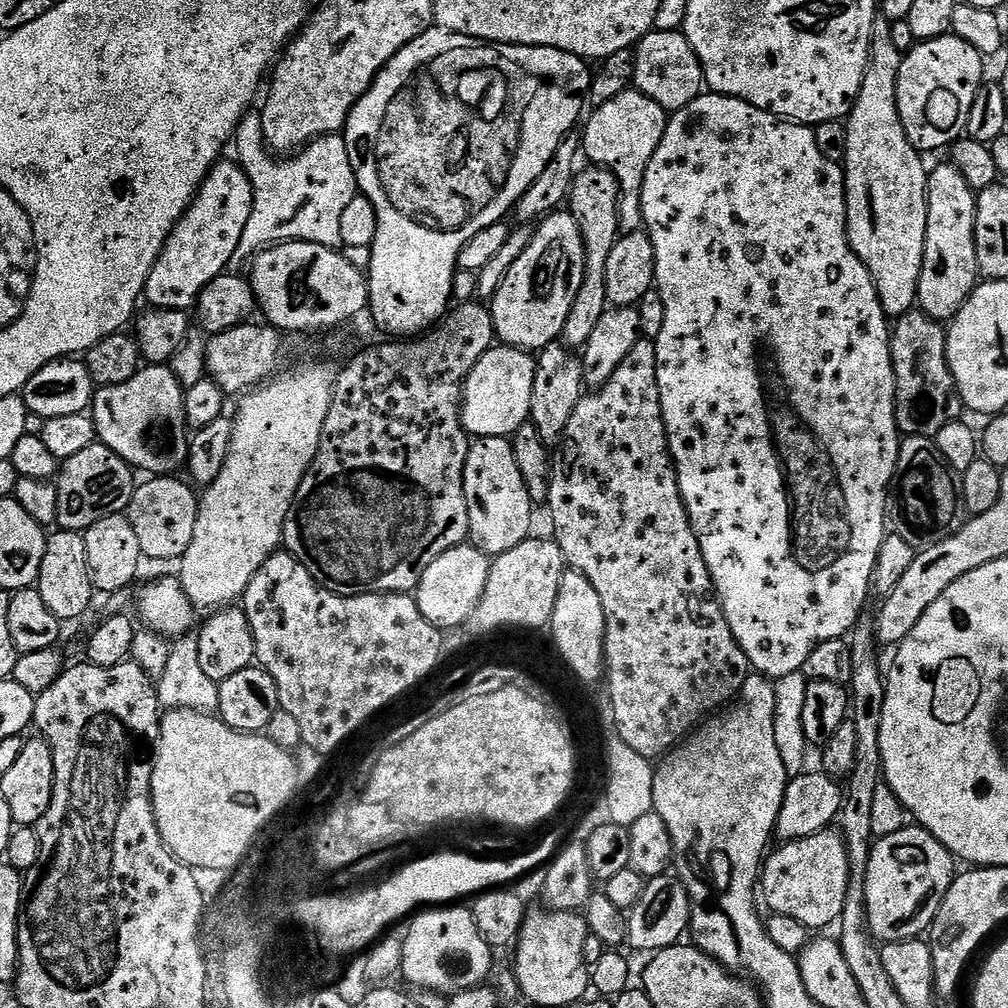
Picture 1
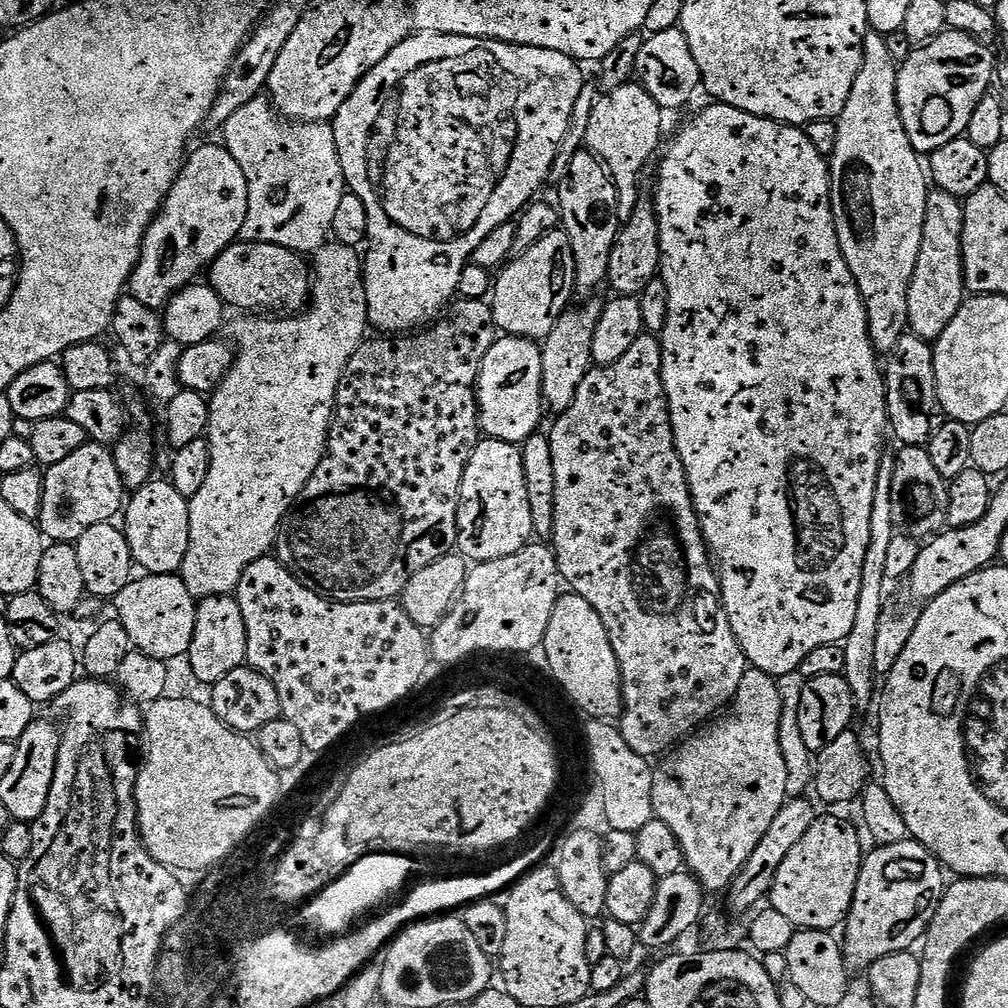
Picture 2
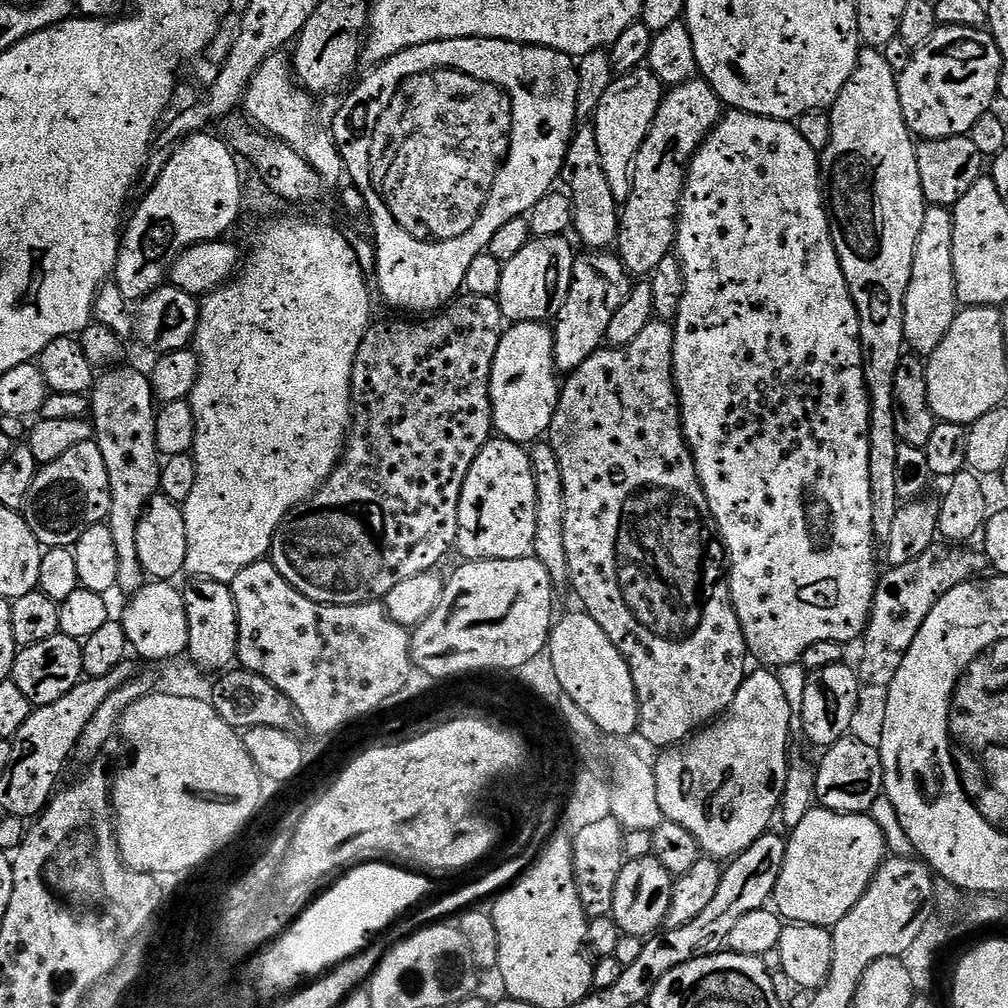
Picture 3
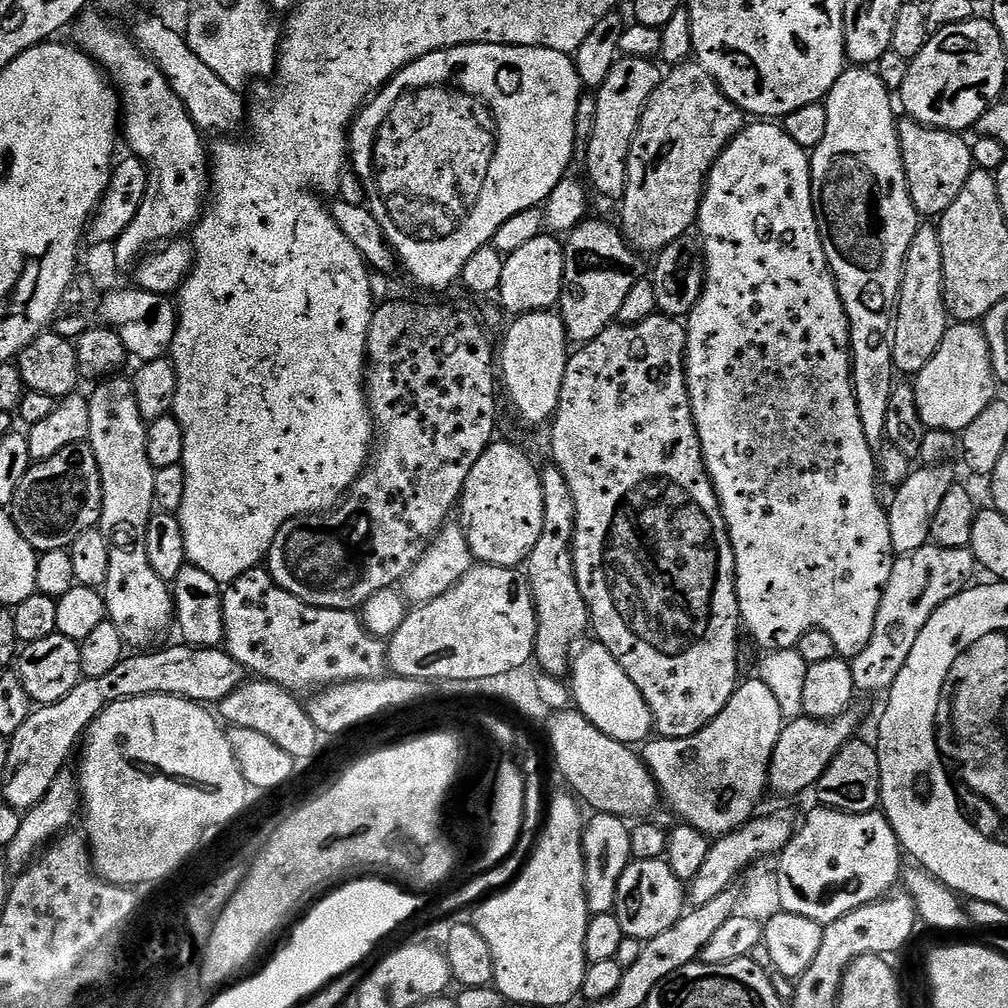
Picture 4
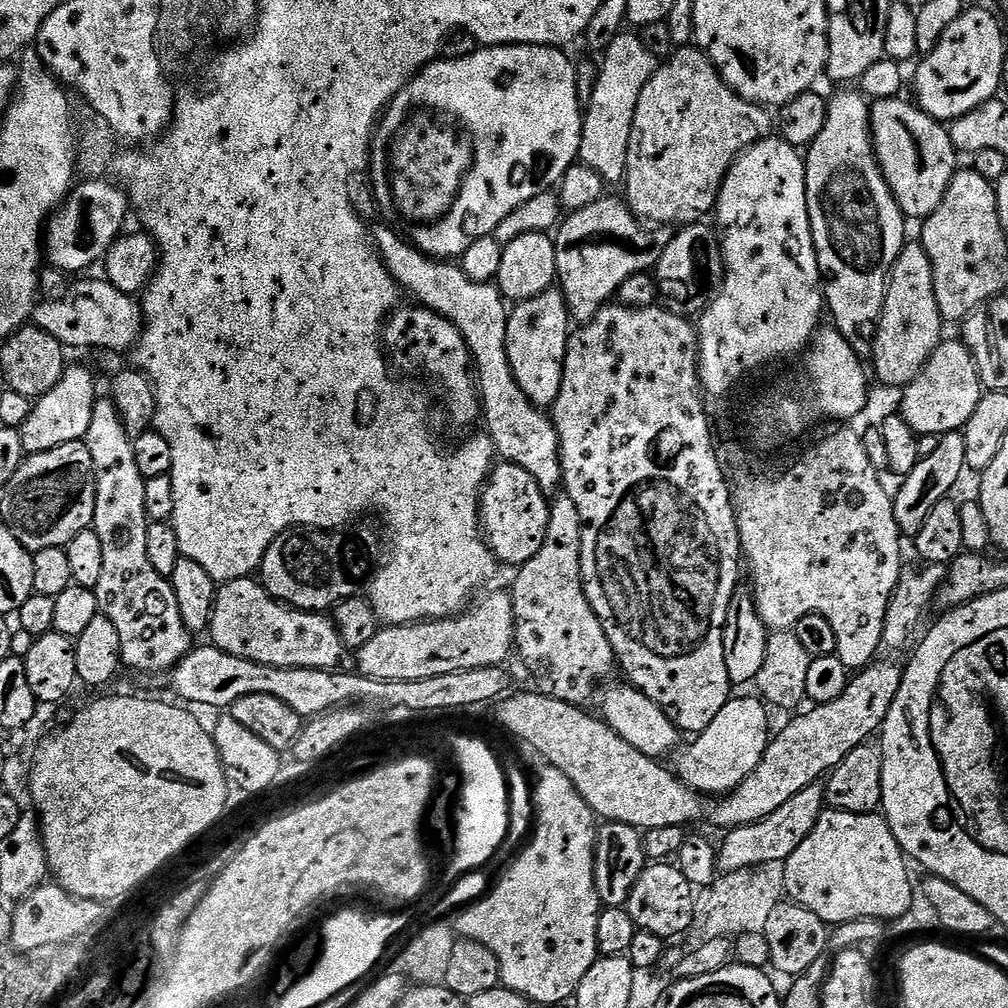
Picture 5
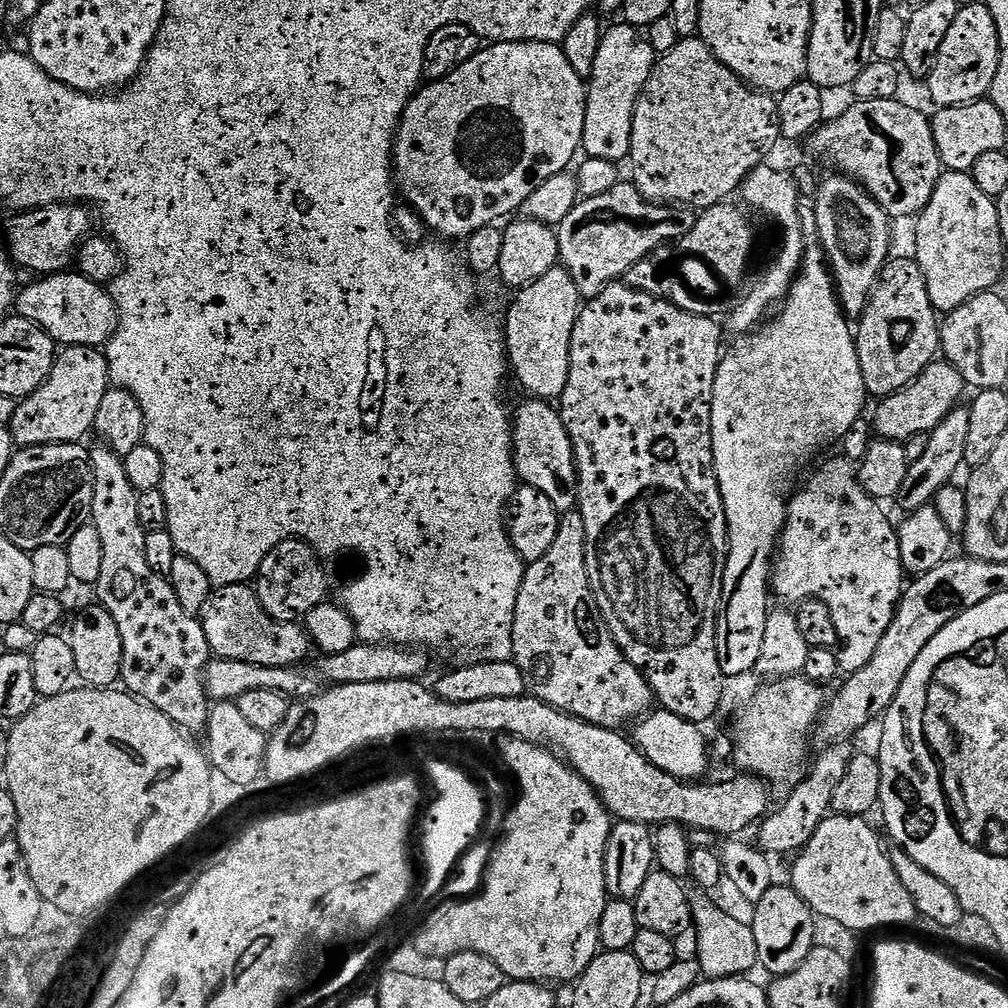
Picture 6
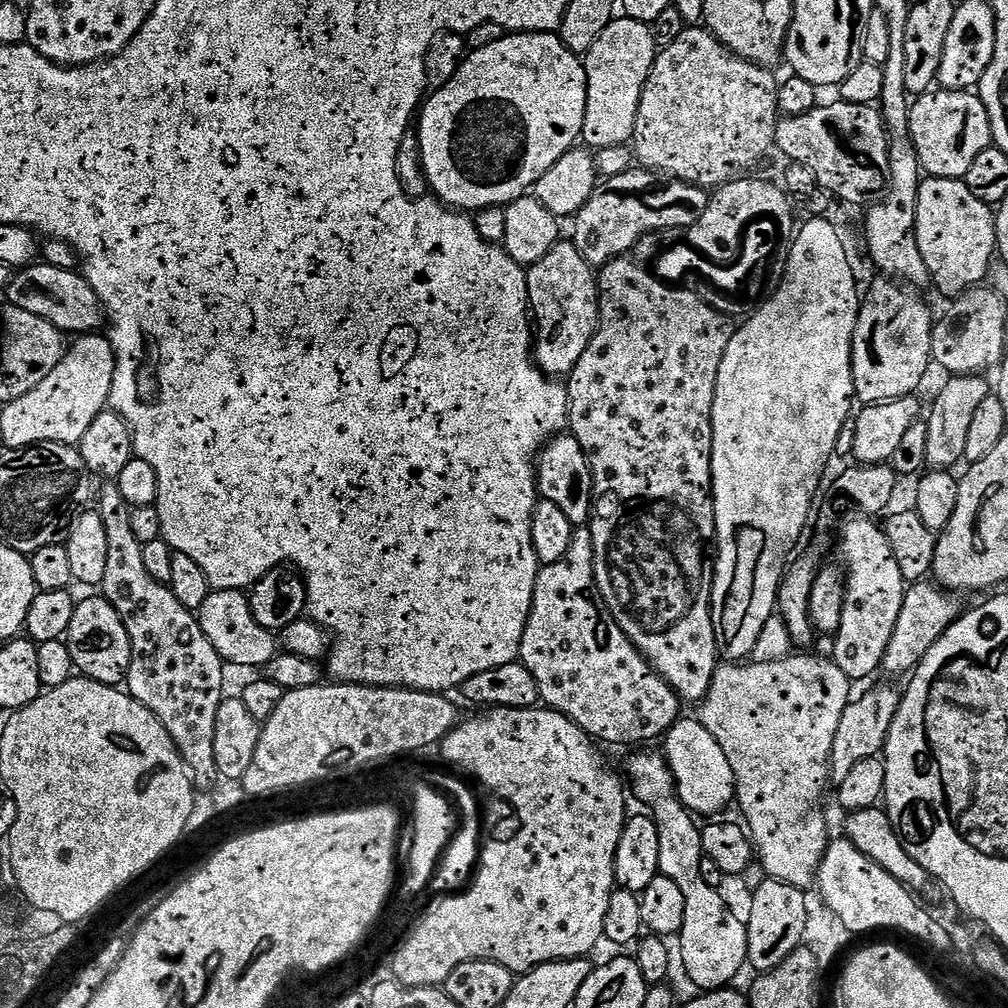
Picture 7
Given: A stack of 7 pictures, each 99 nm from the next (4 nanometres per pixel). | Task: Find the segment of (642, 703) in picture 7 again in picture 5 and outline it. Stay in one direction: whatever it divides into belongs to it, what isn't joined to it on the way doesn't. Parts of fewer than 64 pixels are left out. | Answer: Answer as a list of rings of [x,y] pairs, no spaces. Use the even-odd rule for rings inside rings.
[[[560,494],[551,501],[548,510],[548,526],[546,542],[542,542],[542,550],[530,558],[530,562],[519,565],[516,581],[510,587],[512,605],[516,611],[515,651],[520,652],[520,660],[528,667],[532,675],[535,691],[544,696],[558,698],[567,704],[583,705],[583,700],[592,696],[599,680],[607,681],[612,668],[617,667],[616,656],[612,653],[610,642],[606,638],[606,630],[602,630],[602,622],[594,614],[590,602],[584,593],[582,578],[582,518],[578,514],[578,506],[567,494]]]

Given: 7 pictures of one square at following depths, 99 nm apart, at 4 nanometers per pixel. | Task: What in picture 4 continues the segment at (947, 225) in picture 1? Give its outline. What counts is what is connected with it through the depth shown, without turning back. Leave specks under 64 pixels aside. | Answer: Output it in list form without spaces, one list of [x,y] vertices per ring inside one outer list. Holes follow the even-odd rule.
[[[921,226],[910,242],[904,273],[900,283],[900,303],[896,305],[894,362],[897,373],[920,372],[942,346],[942,338],[950,327],[950,317],[944,305],[944,275],[942,274],[942,242],[935,227]]]

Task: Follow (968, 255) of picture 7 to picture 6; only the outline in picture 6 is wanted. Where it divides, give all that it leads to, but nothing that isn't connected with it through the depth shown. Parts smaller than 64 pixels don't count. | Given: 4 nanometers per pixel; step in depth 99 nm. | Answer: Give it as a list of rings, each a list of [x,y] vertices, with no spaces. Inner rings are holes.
[[[945,171],[915,224],[914,259],[922,270],[922,278],[926,278],[926,294],[930,294],[937,313],[958,310],[962,302],[970,302],[970,298],[997,287],[1004,272],[1006,248],[1000,229],[1000,210],[997,201],[974,182],[971,172]]]

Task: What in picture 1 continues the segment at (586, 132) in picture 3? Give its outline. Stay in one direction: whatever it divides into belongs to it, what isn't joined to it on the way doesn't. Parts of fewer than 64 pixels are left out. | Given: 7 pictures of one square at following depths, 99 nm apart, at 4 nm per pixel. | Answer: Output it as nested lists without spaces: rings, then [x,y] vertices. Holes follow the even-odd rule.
[[[595,166],[573,178],[568,197],[568,210],[579,227],[579,234],[583,240],[584,276],[580,279],[580,288],[574,298],[574,306],[570,306],[570,314],[566,318],[566,326],[562,333],[562,340],[569,349],[583,349],[585,342],[598,326],[598,318],[606,311],[604,298],[604,271],[606,259],[616,243],[619,231],[619,194],[620,188],[613,175]]]

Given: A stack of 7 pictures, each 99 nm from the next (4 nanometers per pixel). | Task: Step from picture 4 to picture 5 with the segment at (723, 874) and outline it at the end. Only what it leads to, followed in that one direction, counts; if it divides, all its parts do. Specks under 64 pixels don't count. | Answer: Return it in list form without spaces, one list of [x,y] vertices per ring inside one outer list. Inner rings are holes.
[[[817,782],[806,786],[806,790],[798,790],[790,802],[778,806],[774,814],[762,818],[753,824],[741,828],[733,828],[725,835],[722,846],[718,851],[720,858],[719,871],[721,873],[742,872],[745,870],[760,870],[768,863],[786,861],[802,842],[814,830],[820,815],[826,810],[824,799],[824,784]]]

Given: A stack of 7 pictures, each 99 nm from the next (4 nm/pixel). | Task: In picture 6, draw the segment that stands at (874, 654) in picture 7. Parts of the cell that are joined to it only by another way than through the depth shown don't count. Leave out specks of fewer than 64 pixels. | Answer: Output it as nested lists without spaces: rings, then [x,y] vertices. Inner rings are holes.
[[[832,460],[804,489],[793,495],[788,506],[788,520],[780,535],[778,555],[770,577],[770,588],[784,600],[821,600],[834,614],[838,626],[839,671],[851,674],[862,670],[874,654],[882,634],[890,630],[890,622],[906,587],[906,573],[900,561],[897,525],[888,521],[881,505],[860,485],[858,468],[848,460]]]

